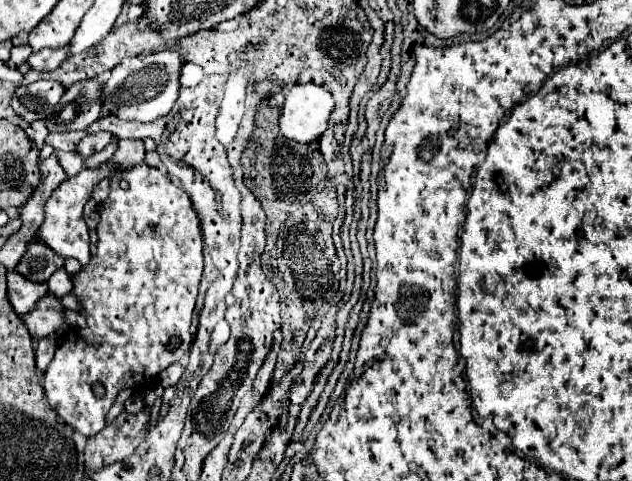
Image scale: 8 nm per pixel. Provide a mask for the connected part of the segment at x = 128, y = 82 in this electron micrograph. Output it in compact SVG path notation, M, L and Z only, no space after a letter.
M161 51L153 55L141 55L123 59L111 69L109 79L103 83L103 109L123 121L155 121L167 115L177 101L179 93L179 69L183 59L175 51Z

